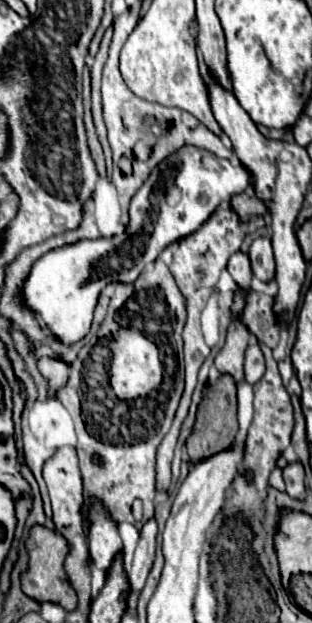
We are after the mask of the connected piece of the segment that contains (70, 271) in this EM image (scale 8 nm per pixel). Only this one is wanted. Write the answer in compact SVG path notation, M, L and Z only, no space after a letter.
M197 147L179 149L159 163L135 193L129 209L131 221L125 241L95 243L95 249L89 241L79 241L47 251L33 263L21 289L25 307L41 317L43 327L55 339L65 345L75 345L89 333L97 297L107 283L133 283L143 267L153 263L167 245L197 231L221 201L243 193L249 183L251 175L243 169L233 169L229 159L217 159Z

